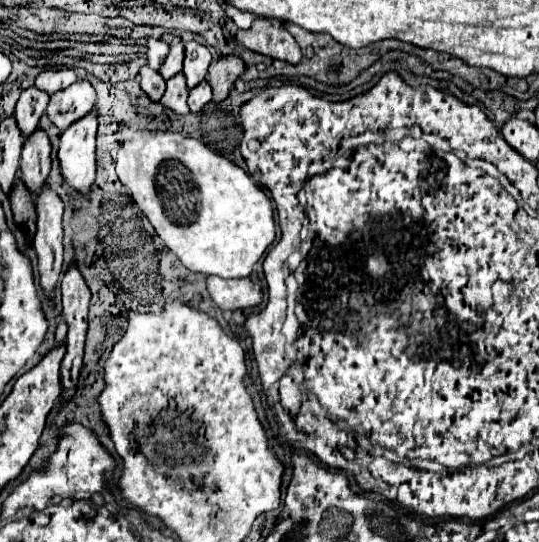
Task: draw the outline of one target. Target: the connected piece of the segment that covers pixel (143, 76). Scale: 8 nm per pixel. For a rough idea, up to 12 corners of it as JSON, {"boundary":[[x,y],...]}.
{"boundary":[[140,69],[140,85],[152,101],[160,101],[166,81],[156,69]]}

